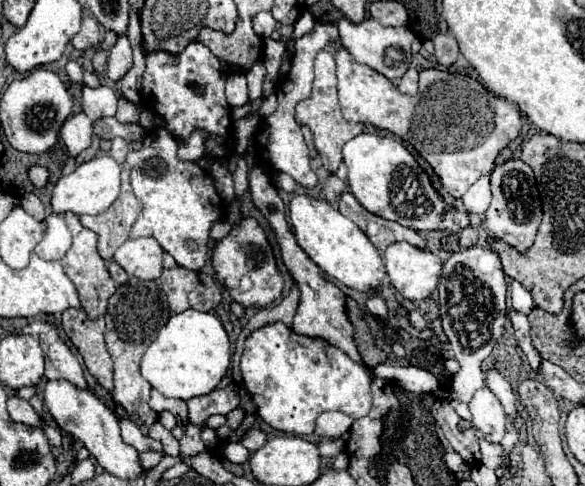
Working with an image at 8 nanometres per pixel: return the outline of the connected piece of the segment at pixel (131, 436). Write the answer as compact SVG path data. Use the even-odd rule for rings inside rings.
M120 418L120 428L122 428L122 438L124 442L128 442L130 446L134 446L136 450L140 452L148 452L148 450L156 450L156 452L162 452L162 446L160 442L152 440L150 436L144 436L140 432L140 426L132 420L126 420L126 418Z

